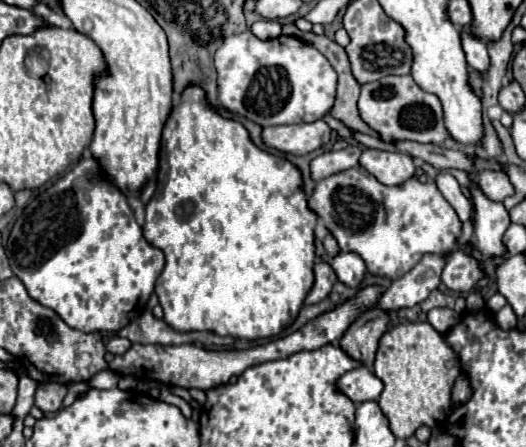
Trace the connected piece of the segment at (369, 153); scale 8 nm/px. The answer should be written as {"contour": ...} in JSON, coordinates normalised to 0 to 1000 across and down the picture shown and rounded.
{"contour":[[[694,331],[683,367],[698,385],[705,385],[724,412],[736,412],[736,416],[766,412],[774,398],[781,398],[789,389],[789,367],[785,367],[781,349],[762,345],[762,340]]]}

